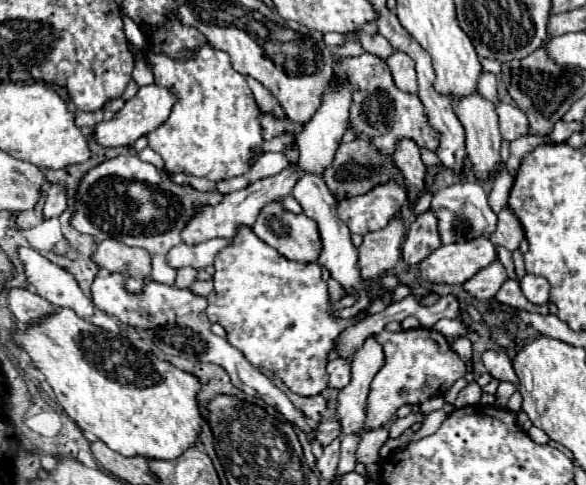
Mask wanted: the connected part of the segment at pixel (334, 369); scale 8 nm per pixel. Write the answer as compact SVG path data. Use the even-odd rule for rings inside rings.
M336 358L328 362L328 376L330 388L344 388L350 382L350 362L346 358Z

